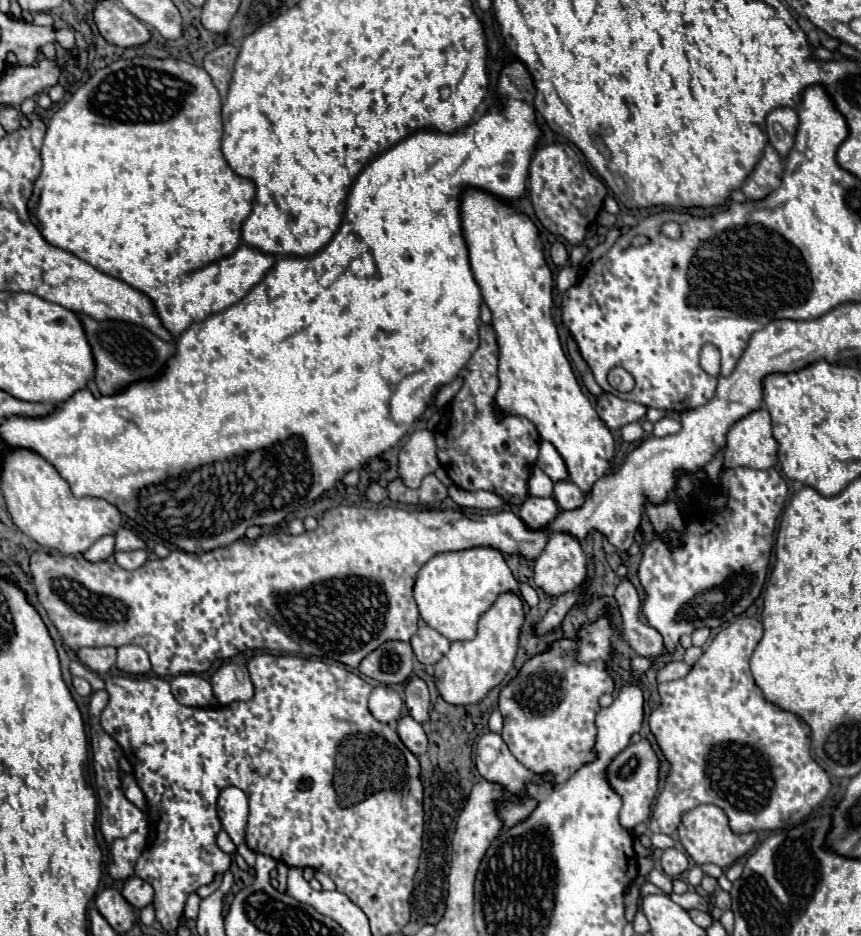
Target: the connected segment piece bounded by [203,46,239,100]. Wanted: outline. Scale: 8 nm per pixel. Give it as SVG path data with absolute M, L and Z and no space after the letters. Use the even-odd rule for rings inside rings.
M219 46L213 52L209 52L203 60L203 68L207 74L213 78L213 84L217 86L221 98L227 98L231 74L233 74L233 64L237 58L237 48L235 46Z

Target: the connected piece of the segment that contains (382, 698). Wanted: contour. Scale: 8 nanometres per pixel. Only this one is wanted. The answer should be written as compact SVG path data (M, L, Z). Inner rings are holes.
M377 686L369 696L369 710L379 722L393 724L403 714L403 700L393 688Z

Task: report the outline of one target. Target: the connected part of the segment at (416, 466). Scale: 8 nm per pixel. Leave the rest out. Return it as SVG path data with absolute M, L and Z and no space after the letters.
M417 430L401 446L399 476L409 488L419 488L421 480L439 468L439 460L433 452L433 438L433 432Z

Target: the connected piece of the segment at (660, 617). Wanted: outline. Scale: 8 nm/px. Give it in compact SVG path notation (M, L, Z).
M735 468L721 470L719 488L729 496L729 508L723 514L711 516L711 522L701 524L701 510L697 510L697 518L691 518L685 538L671 532L669 544L653 538L643 550L639 566L639 580L647 590L643 614L663 634L669 652L681 634L691 634L703 626L719 628L731 624L735 616L755 602L765 584L773 524L785 506L787 484L775 468Z

